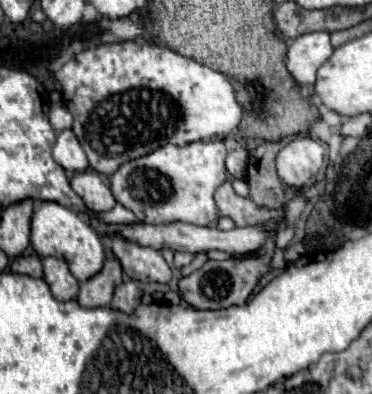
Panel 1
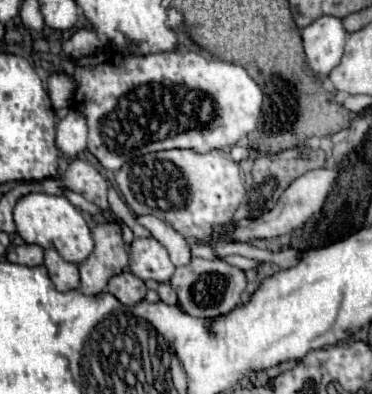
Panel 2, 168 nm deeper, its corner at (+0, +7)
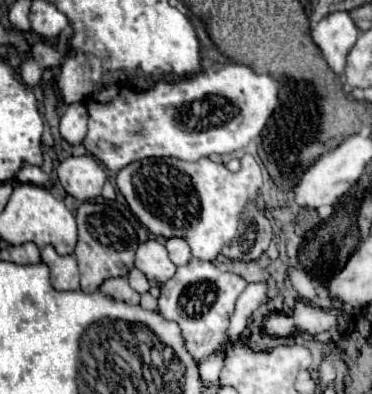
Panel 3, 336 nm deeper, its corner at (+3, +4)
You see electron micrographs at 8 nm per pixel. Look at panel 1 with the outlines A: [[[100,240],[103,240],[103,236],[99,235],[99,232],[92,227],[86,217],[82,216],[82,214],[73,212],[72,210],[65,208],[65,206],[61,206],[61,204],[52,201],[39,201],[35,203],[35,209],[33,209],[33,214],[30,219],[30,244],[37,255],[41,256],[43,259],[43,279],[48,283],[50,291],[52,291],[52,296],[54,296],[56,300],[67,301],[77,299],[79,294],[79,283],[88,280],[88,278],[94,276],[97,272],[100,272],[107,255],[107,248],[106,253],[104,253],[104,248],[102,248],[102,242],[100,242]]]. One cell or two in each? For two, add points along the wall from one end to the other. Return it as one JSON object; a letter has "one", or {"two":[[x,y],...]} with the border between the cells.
{"A":{"two":[[42,258],[44,256],[60,257],[67,264],[69,272],[79,282]]}}

